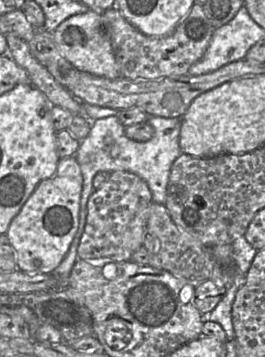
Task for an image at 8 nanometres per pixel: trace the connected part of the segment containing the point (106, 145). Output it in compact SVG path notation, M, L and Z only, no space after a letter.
M110 116L93 122L88 136L80 141L80 145L74 155L83 177L78 230L65 258L52 272L58 280L58 284L62 283L62 287L67 286L68 276L78 259L77 249L86 224L87 202L94 191L93 178L98 172L111 173L122 170L134 173L148 185L153 202L165 205L171 168L174 161L182 153L179 145L181 118L149 116L147 122L154 128L154 135L147 142L137 142L129 139L125 135L125 126L121 124L117 116Z

